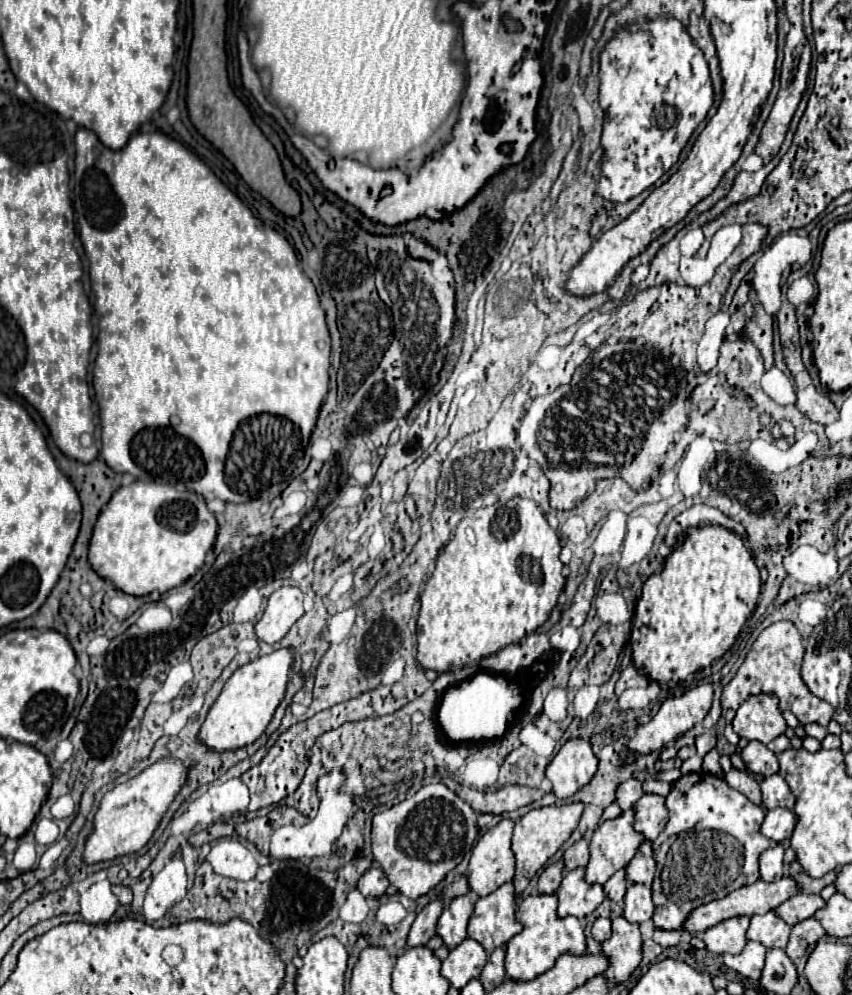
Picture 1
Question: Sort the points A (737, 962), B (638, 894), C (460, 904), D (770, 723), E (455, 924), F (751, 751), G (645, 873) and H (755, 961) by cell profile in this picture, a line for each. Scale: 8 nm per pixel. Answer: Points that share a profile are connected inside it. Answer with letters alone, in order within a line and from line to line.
A H
B
C E
D
F
G

